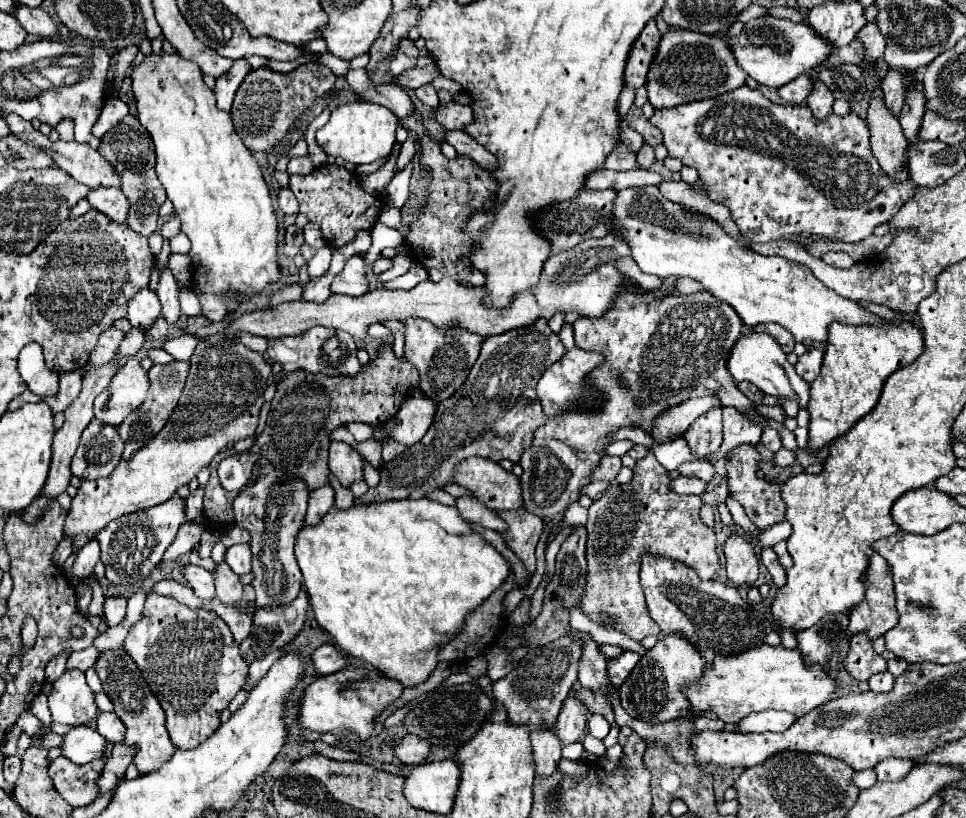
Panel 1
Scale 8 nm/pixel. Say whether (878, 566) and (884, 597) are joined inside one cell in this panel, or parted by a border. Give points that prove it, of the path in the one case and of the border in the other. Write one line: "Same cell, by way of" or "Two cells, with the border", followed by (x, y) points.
Same cell, by way of (882, 582)

